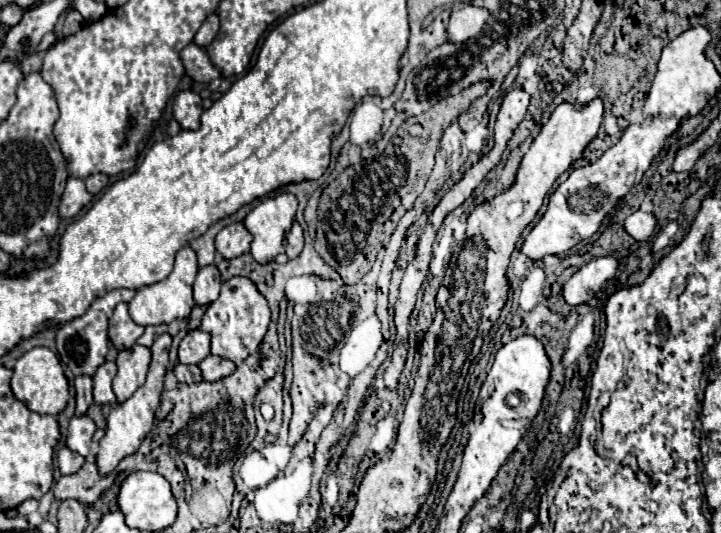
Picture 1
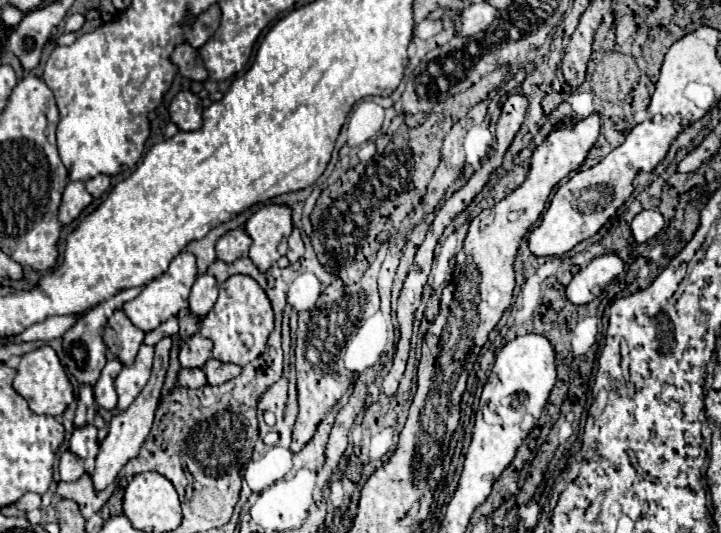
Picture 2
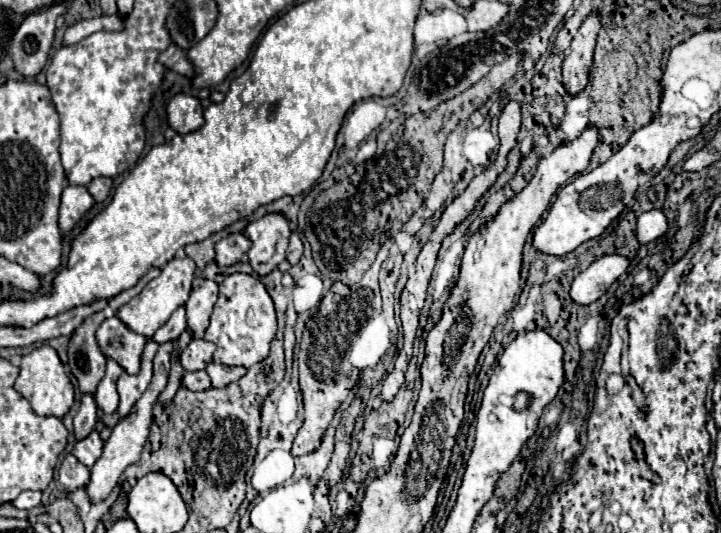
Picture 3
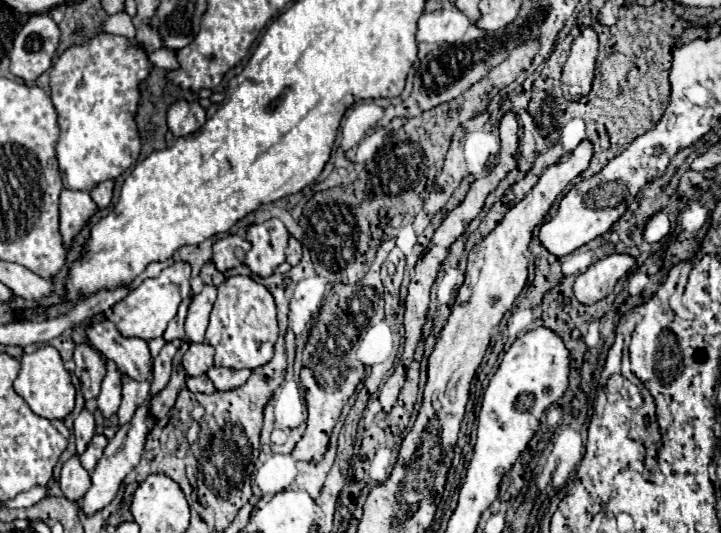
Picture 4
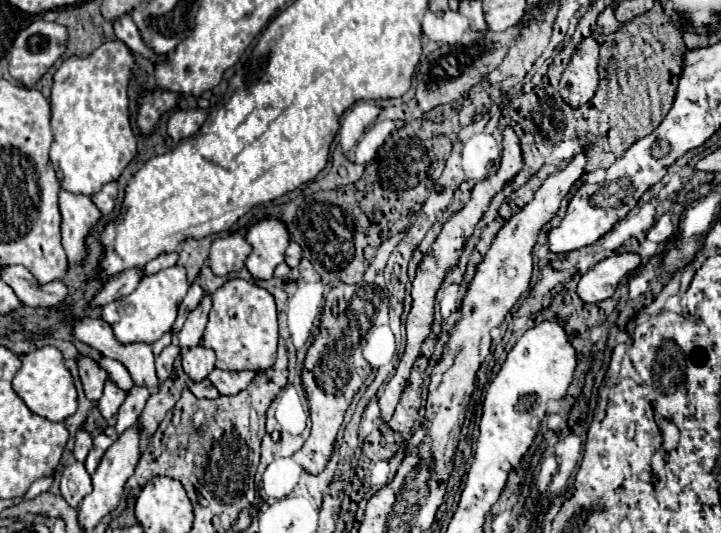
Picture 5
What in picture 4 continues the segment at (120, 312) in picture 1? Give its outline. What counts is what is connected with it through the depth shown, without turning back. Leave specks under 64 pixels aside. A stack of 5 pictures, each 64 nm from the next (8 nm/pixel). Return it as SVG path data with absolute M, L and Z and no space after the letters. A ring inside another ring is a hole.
M110 320L98 322L86 328L86 336L94 344L98 352L102 352L108 360L114 360L116 366L134 380L146 380L152 374L152 362L148 344L144 340L126 338L116 332L116 324Z

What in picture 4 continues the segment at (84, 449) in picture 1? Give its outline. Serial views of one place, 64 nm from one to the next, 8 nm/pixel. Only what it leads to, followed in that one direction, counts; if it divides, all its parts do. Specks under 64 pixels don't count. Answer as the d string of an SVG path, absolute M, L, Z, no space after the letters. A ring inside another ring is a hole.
M94 434L94 438L92 438L90 444L88 444L88 448L78 456L80 462L82 462L82 466L84 466L88 472L94 470L94 466L96 466L96 462L100 460L100 456L102 456L106 444L108 444L106 436L102 436L102 434Z

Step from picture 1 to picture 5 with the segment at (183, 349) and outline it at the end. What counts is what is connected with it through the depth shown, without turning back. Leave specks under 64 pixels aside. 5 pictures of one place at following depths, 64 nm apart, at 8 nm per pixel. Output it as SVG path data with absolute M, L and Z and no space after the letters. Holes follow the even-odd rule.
M204 346L188 348L182 354L182 368L196 382L204 380L214 370L214 362L216 362L214 352L210 348L204 348Z

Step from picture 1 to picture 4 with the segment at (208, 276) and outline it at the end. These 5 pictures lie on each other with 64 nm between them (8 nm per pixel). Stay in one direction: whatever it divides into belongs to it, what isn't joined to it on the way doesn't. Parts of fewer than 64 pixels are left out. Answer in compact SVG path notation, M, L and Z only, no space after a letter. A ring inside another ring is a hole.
M206 284L202 292L192 296L192 302L188 306L188 316L186 316L186 334L184 334L186 340L204 342L204 332L208 328L208 316L214 300L216 300L214 284Z

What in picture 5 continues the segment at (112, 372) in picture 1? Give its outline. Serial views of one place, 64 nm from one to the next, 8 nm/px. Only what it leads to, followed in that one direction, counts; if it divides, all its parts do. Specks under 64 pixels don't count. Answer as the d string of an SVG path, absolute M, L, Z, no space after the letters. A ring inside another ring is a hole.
M106 380L106 386L104 386L104 394L102 398L98 400L98 410L104 418L112 418L116 416L118 408L122 406L126 398L126 392L122 388L116 388L116 384L112 384L112 380Z

